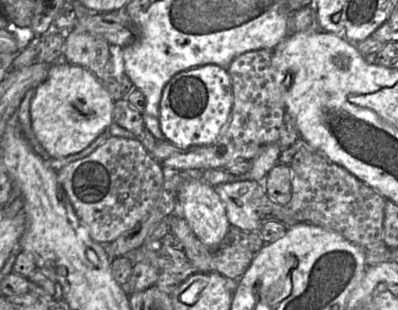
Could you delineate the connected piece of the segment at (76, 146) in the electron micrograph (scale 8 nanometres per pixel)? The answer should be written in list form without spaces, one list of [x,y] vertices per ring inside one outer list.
[[[62,58],[52,64],[46,80],[36,87],[30,106],[32,128],[51,157],[66,157],[88,147],[113,123],[114,103],[103,83],[90,70]]]

